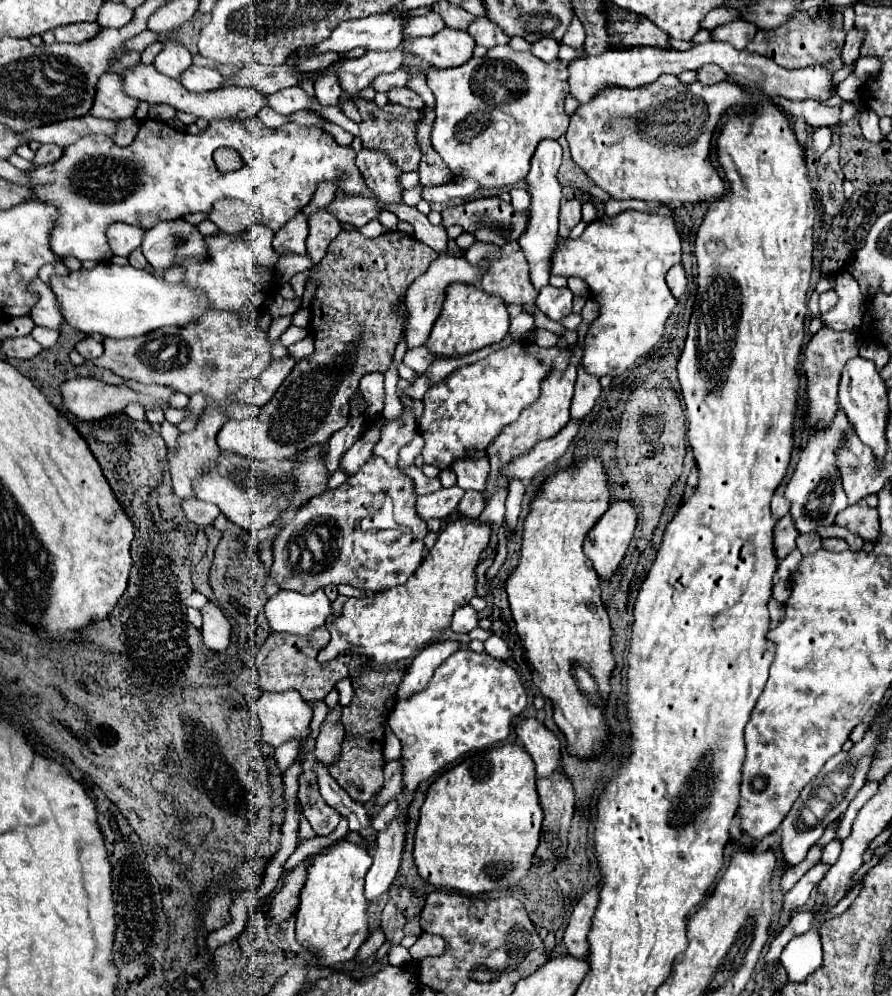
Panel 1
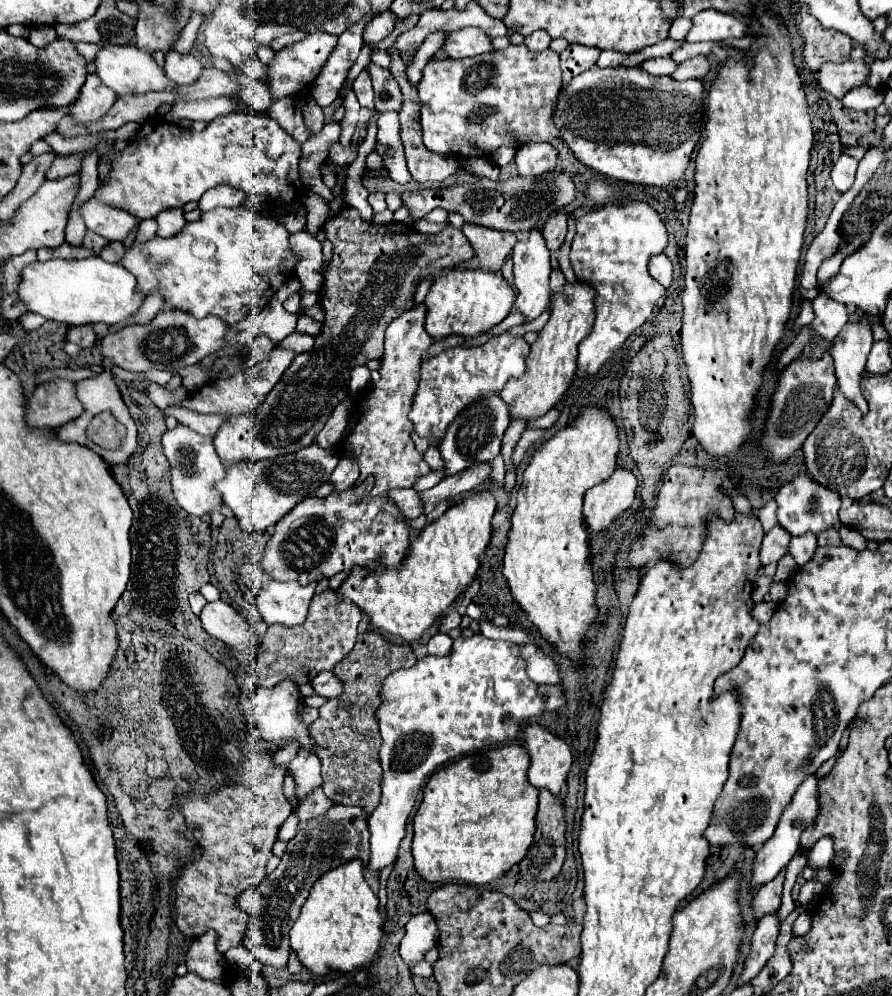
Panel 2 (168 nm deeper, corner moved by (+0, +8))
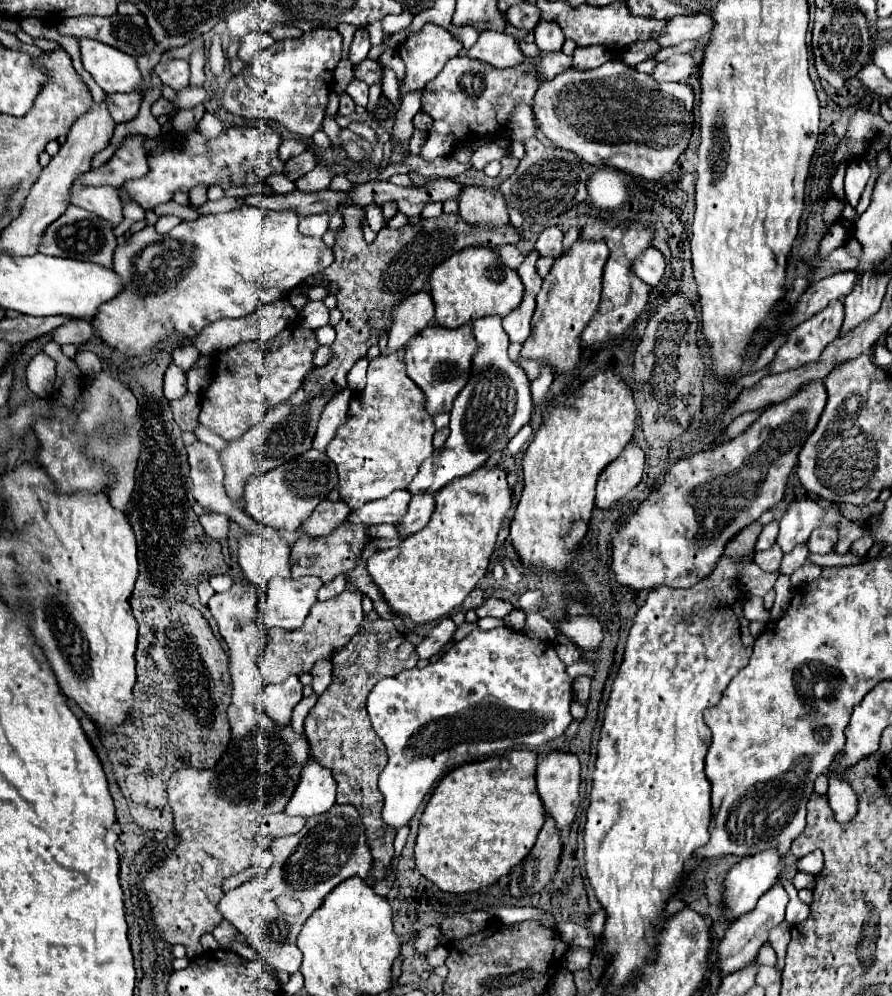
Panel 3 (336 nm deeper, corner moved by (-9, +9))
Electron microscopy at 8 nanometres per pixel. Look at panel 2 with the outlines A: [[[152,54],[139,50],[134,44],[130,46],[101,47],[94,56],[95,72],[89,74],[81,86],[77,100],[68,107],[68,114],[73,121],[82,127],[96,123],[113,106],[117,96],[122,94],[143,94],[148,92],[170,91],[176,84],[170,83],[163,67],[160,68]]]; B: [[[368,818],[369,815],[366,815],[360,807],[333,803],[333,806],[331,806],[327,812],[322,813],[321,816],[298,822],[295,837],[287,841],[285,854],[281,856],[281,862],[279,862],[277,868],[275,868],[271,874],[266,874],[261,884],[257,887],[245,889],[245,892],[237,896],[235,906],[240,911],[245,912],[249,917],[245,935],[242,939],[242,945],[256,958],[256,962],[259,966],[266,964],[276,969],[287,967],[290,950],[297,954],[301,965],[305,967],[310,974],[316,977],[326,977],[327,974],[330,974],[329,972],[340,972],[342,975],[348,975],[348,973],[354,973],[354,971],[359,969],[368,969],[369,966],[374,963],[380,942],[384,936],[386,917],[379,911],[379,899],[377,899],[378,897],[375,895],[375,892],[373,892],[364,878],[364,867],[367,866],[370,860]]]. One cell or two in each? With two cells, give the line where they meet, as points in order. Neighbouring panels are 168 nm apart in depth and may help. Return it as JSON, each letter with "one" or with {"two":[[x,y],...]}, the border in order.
{"A":{"two":[[93,74],[105,85],[117,95]]},"B":{"two":[[364,866],[355,858],[327,871],[313,885],[288,931],[290,949]]}}

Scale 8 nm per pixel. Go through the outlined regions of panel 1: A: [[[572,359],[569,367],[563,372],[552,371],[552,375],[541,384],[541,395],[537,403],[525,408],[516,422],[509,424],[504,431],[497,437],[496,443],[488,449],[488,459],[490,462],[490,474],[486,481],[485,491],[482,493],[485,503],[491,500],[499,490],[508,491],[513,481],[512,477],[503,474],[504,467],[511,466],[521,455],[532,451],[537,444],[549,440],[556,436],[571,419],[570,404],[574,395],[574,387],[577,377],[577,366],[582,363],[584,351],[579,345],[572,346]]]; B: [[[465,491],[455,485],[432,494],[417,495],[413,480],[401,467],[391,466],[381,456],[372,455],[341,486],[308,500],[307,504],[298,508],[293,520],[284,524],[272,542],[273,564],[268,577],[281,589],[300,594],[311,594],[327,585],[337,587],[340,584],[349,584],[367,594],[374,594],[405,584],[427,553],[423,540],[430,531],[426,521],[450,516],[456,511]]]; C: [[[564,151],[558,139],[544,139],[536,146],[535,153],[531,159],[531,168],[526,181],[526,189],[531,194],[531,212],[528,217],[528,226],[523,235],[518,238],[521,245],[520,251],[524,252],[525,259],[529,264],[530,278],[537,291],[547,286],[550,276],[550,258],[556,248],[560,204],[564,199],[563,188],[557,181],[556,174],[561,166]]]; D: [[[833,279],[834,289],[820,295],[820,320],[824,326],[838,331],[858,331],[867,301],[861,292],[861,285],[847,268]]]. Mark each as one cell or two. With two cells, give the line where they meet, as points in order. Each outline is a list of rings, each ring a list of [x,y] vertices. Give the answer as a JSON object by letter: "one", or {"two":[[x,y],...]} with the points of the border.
{"A":"one","B":{"two":[[418,495],[415,500],[415,508],[417,513],[426,520]]},"C":"one","D":{"two":[[834,288],[837,300],[827,311],[820,314]]}}

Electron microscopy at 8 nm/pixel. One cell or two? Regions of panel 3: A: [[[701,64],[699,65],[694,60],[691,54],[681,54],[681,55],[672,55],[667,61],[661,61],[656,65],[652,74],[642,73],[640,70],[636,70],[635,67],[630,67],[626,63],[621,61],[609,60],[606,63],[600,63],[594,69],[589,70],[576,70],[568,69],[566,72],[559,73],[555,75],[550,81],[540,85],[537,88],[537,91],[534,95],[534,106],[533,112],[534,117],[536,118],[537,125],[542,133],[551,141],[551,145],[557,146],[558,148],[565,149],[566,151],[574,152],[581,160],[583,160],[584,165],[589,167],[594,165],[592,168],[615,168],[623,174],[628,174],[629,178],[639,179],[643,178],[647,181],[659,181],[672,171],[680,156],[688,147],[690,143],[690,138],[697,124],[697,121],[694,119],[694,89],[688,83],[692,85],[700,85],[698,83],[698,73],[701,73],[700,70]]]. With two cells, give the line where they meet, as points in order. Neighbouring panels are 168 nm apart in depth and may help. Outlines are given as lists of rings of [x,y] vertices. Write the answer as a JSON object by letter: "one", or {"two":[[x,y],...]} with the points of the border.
{"A":{"two":[[652,74],[658,81],[683,81],[687,83]]}}

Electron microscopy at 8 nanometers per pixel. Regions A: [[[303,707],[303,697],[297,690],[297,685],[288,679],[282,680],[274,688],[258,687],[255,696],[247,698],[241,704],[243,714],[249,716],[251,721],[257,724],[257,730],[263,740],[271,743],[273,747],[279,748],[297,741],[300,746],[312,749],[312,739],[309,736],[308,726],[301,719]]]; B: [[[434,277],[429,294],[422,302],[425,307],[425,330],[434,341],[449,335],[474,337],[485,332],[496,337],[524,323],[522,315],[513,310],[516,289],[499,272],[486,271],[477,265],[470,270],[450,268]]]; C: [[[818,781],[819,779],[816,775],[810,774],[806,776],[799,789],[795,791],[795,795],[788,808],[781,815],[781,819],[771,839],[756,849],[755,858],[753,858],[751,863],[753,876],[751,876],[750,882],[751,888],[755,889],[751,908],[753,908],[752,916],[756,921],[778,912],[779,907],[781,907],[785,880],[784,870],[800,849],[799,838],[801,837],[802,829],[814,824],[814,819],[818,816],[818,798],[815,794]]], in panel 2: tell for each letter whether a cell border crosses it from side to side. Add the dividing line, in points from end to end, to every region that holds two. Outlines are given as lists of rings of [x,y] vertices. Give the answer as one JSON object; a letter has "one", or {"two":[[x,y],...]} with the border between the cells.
{"A":"one","B":{"two":[[513,310],[499,321],[487,332]]},"C":{"two":[[783,871],[769,880],[755,890]]}}

